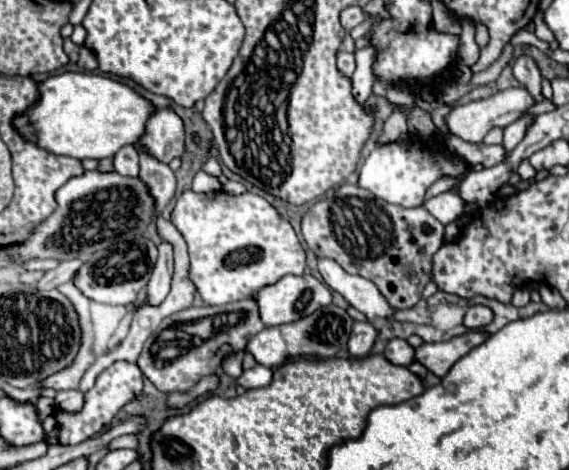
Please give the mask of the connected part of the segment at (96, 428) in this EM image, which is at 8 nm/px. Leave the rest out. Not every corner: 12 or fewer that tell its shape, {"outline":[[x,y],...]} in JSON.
{"outline":[[113,363],[85,393],[81,411],[53,413],[61,445],[101,433],[143,391],[135,363]]}

